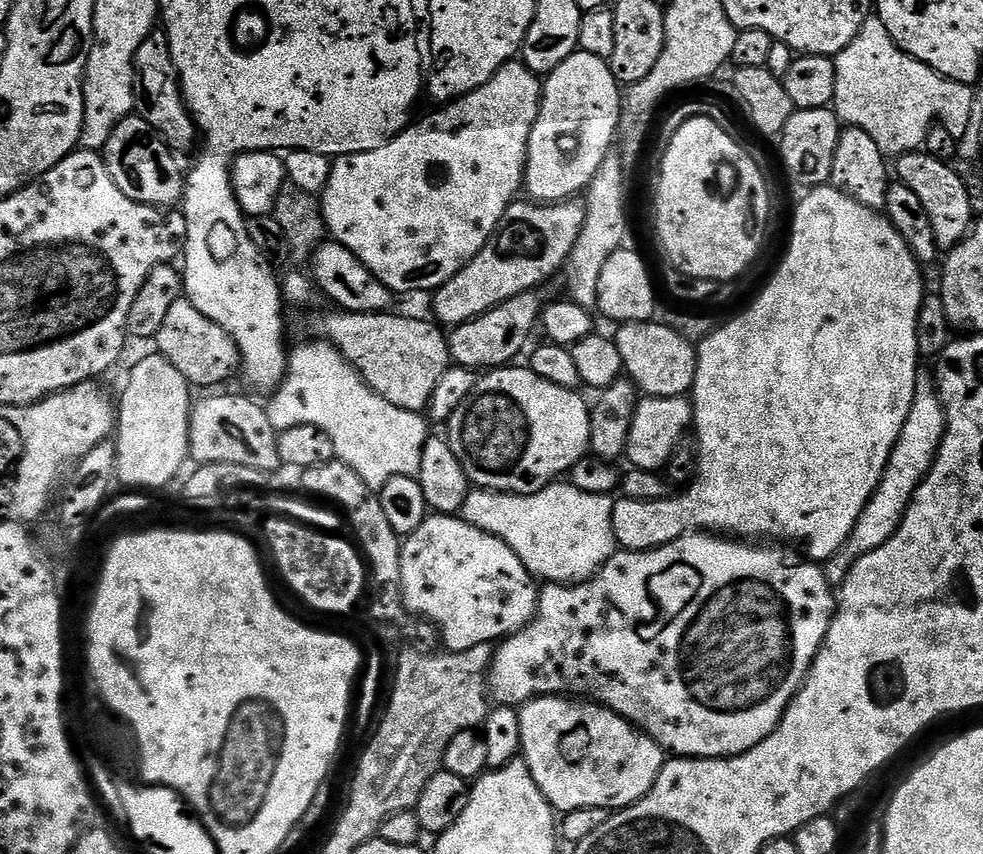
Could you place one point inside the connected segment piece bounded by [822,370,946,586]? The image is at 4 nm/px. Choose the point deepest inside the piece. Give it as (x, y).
(917, 446)

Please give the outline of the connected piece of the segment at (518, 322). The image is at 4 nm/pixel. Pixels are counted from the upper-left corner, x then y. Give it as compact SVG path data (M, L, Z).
M535 291L523 292L521 296L502 302L494 310L451 329L448 336L451 363L473 370L491 370L511 365L515 361L512 359L524 347L529 347L528 339L532 336L532 327L536 328L541 319L542 301L536 295Z

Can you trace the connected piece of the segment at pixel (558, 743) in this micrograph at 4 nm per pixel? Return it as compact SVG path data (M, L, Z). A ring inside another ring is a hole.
M540 696L537 700L532 700L529 704L523 705L519 709L520 729L522 730L522 759L527 764L538 790L542 790L544 797L548 799L549 804L557 813L563 814L573 812L579 808L607 808L609 810L619 810L628 808L631 804L636 804L642 799L654 786L658 774L664 769L666 763L666 753L660 745L636 728L628 720L624 720L616 712L611 712L609 708L595 702L581 702L576 698L565 698L563 696Z

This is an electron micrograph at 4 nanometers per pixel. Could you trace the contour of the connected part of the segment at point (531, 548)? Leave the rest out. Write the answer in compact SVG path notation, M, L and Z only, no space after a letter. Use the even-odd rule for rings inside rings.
M570 482L547 484L541 492L529 496L516 496L512 492L489 492L473 487L462 509L462 519L497 536L526 566L537 581L549 584L582 584L592 579L600 567L617 552L614 500L611 495L586 494Z

